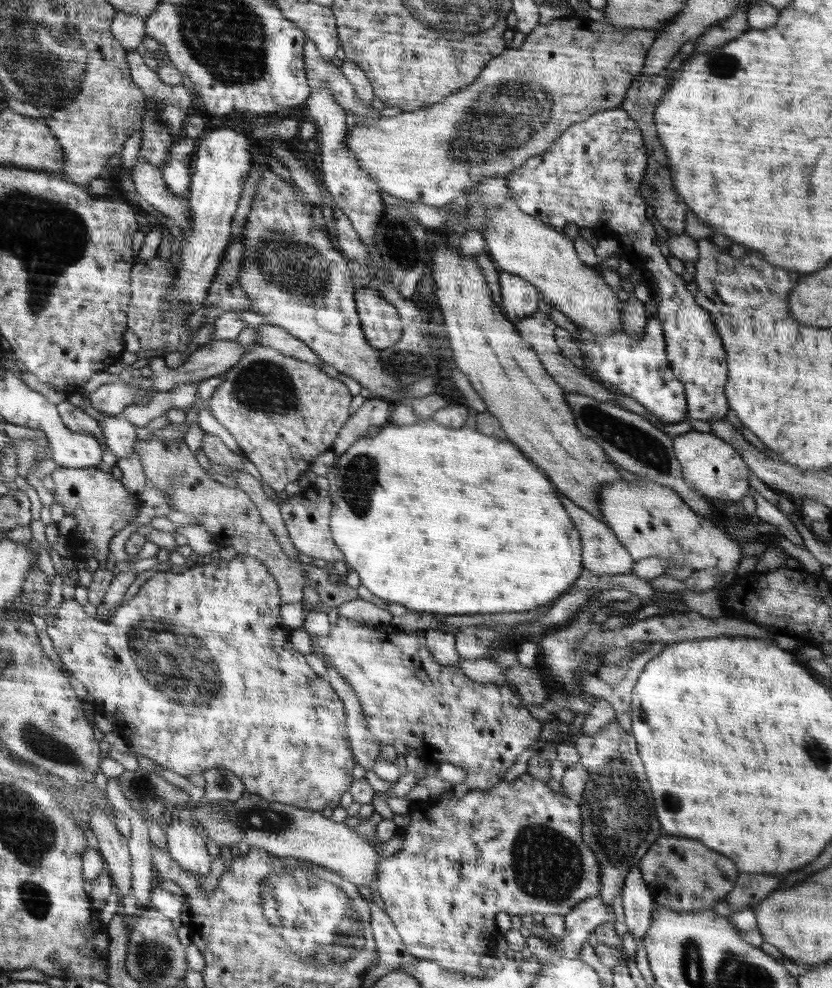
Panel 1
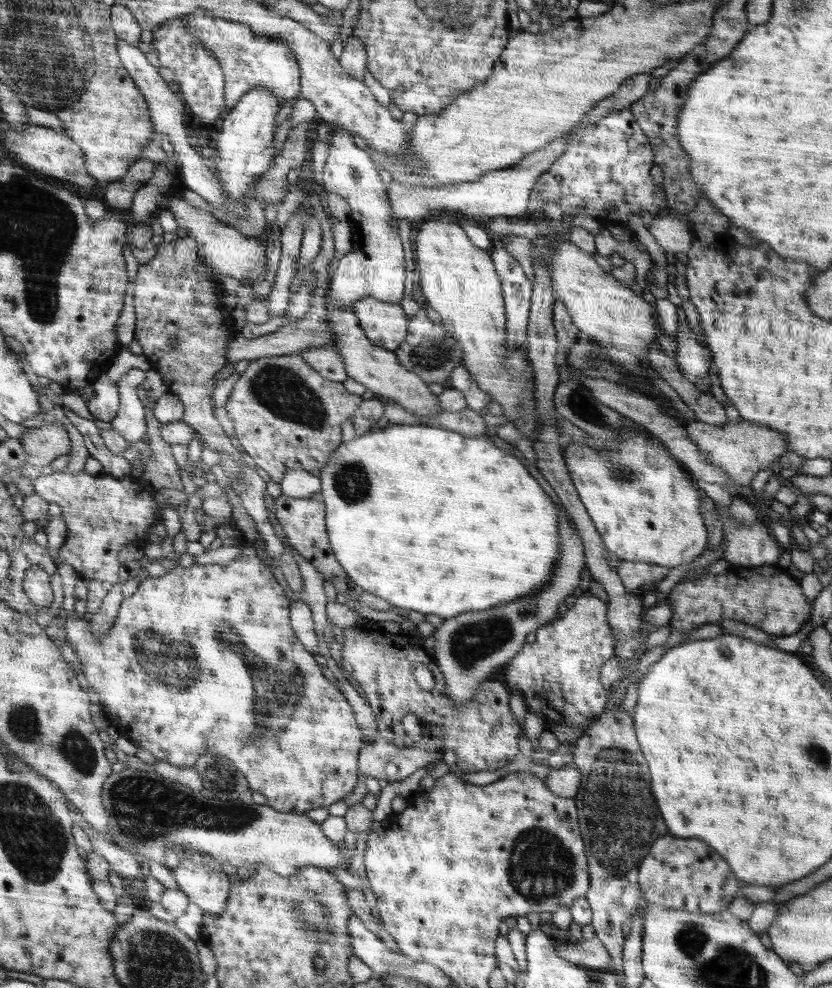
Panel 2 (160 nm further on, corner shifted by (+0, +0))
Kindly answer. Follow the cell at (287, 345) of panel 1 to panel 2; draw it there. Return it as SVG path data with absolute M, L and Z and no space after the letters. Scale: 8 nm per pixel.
M330 345L307 348L300 355L328 380L343 383L349 377L343 356Z

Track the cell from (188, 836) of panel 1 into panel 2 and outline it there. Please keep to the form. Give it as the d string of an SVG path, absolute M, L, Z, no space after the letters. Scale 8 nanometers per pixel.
M185 851L179 852L180 865L177 869L172 870L175 876L178 888L186 894L191 904L199 906L203 912L207 912L208 915L218 915L226 908L227 898L231 891L229 885L230 880L226 873L220 873L214 871L212 868L208 868L206 865L198 867L192 863L191 853L185 853Z

